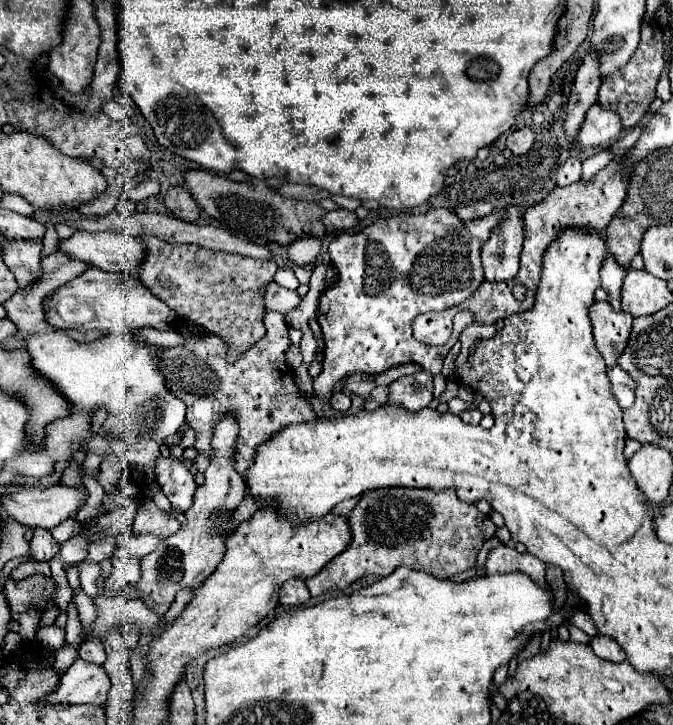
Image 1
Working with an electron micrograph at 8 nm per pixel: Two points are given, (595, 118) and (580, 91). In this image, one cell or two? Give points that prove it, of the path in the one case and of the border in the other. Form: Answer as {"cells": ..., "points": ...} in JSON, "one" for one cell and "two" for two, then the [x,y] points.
{"cells":"two","points":[[573,146],[578,129],[581,127],[581,124],[585,119],[585,114],[591,109],[591,106],[594,106],[596,103],[598,103]]}

